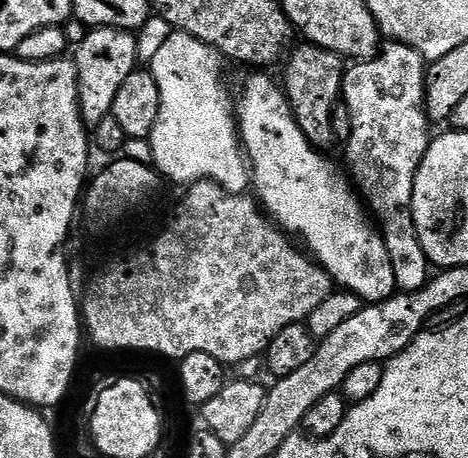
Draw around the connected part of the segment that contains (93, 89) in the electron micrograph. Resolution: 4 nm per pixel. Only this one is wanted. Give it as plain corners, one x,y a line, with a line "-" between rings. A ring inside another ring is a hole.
94,28
86,31
83,42
76,45
79,106
86,129
96,128
99,122
103,122
103,118
113,115
115,94
119,94
119,86
123,86
123,82
127,82
127,78
131,78
131,74
139,68
137,41
138,37
132,31
123,28

